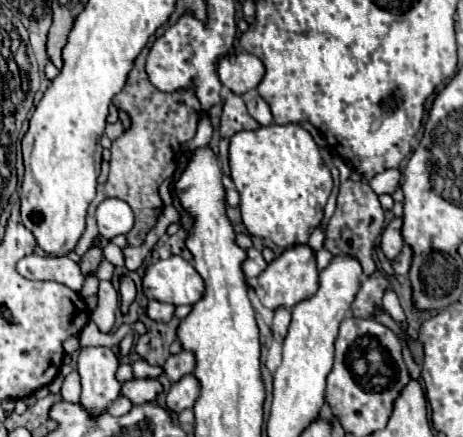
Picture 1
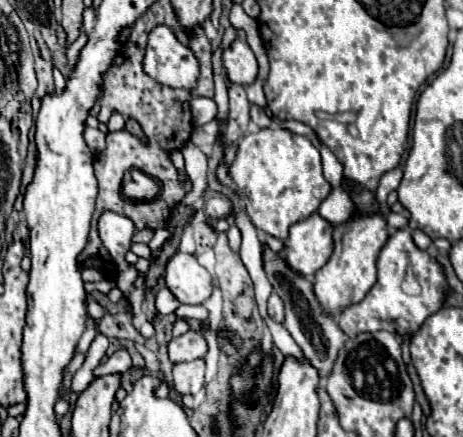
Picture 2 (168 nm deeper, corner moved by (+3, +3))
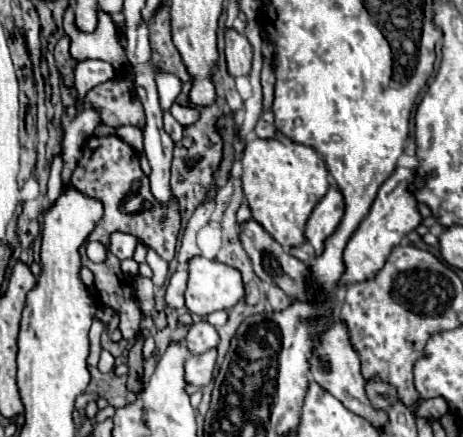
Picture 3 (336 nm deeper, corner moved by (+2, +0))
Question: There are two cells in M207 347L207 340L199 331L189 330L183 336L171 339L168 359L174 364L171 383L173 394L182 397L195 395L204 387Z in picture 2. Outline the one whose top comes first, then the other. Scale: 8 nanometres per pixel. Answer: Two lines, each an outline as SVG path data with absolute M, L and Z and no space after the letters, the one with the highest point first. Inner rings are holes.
M189 330L183 336L171 339L168 345L168 359L174 365L198 360L207 354L207 347L207 340L199 331Z
M204 358L175 364L172 370L173 380L171 383L173 394L177 393L182 397L197 394L204 387L205 365Z

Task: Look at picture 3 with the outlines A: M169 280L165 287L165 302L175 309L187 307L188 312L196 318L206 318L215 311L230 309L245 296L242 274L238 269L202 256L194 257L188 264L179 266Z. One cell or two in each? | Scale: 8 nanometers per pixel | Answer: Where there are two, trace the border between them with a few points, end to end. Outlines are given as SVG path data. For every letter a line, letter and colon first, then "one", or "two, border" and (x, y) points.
A: two, border (186, 265), (188, 275), (184, 291), (185, 305)

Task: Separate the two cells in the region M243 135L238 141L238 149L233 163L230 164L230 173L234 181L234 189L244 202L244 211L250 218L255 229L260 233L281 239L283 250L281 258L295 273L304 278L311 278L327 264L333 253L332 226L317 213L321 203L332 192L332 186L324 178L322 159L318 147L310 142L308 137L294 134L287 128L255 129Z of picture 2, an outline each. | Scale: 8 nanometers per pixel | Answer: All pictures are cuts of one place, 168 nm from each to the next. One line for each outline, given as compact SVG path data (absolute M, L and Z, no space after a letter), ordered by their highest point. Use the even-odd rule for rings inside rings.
M275 126L254 131L237 143L236 156L230 164L233 188L241 196L244 211L255 229L284 241L292 224L317 212L332 186L324 178L318 147L308 137Z
M317 212L289 227L281 258L295 273L311 278L333 253L332 226Z

